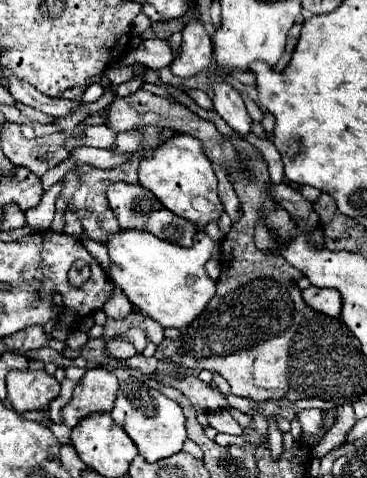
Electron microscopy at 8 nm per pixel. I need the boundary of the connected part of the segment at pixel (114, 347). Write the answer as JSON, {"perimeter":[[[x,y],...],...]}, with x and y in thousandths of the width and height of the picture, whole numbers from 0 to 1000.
{"perimeter":[[[311,709],[311,713],[294,713],[289,718],[289,738],[300,747],[311,747],[311,751],[349,751],[349,747],[365,747],[371,743],[371,730],[349,713]]]}

